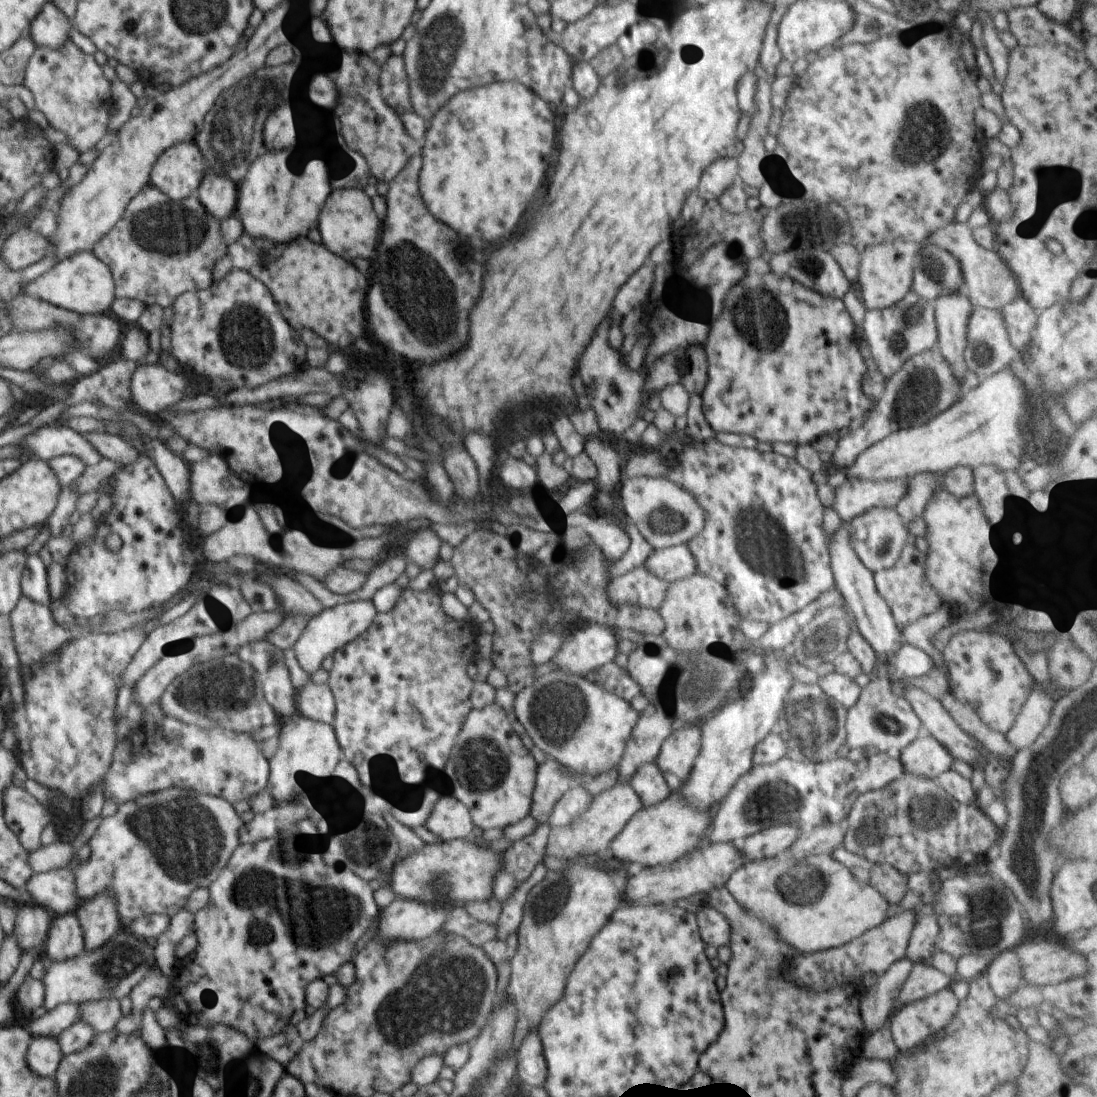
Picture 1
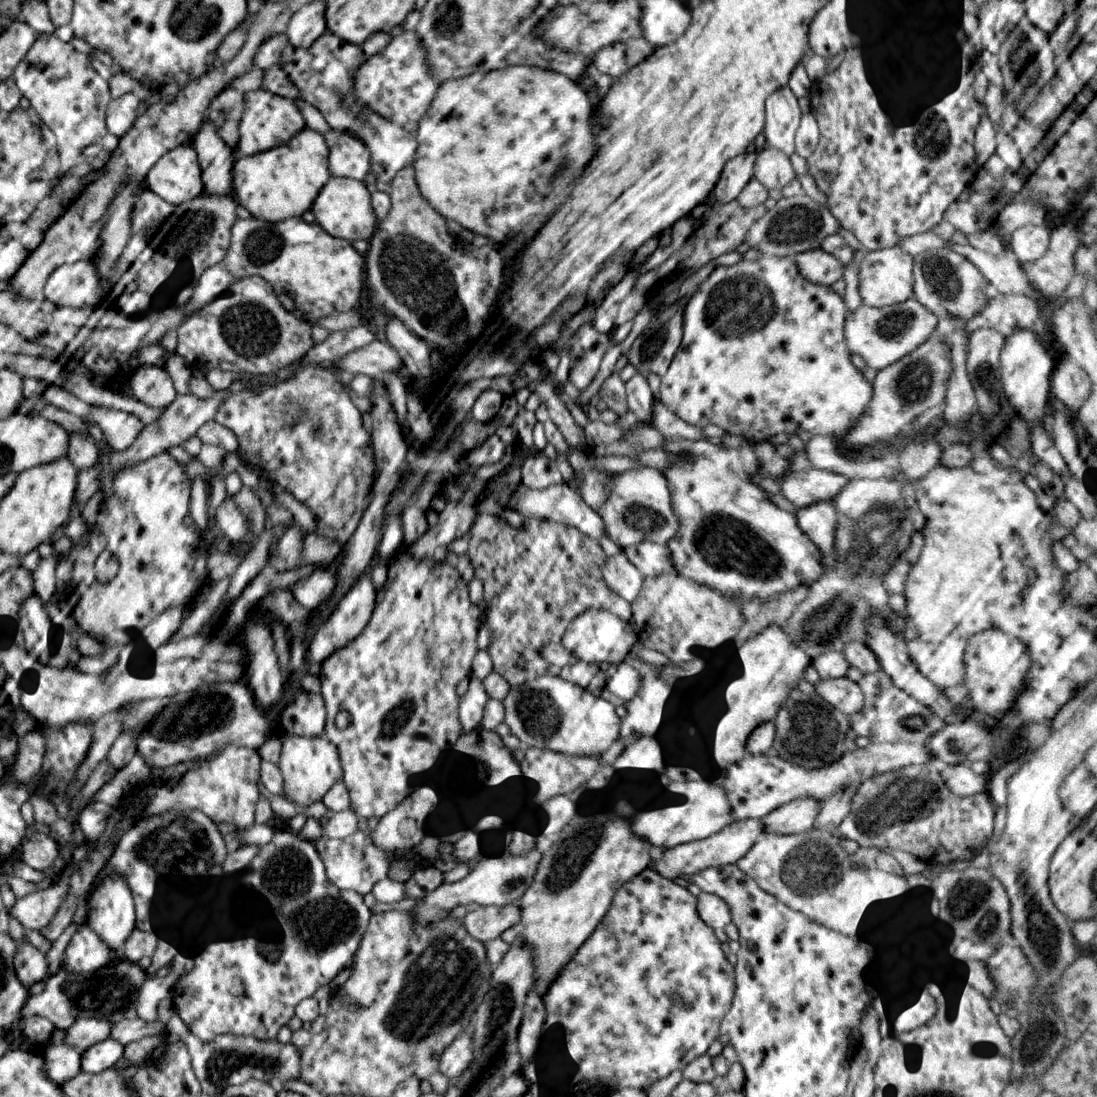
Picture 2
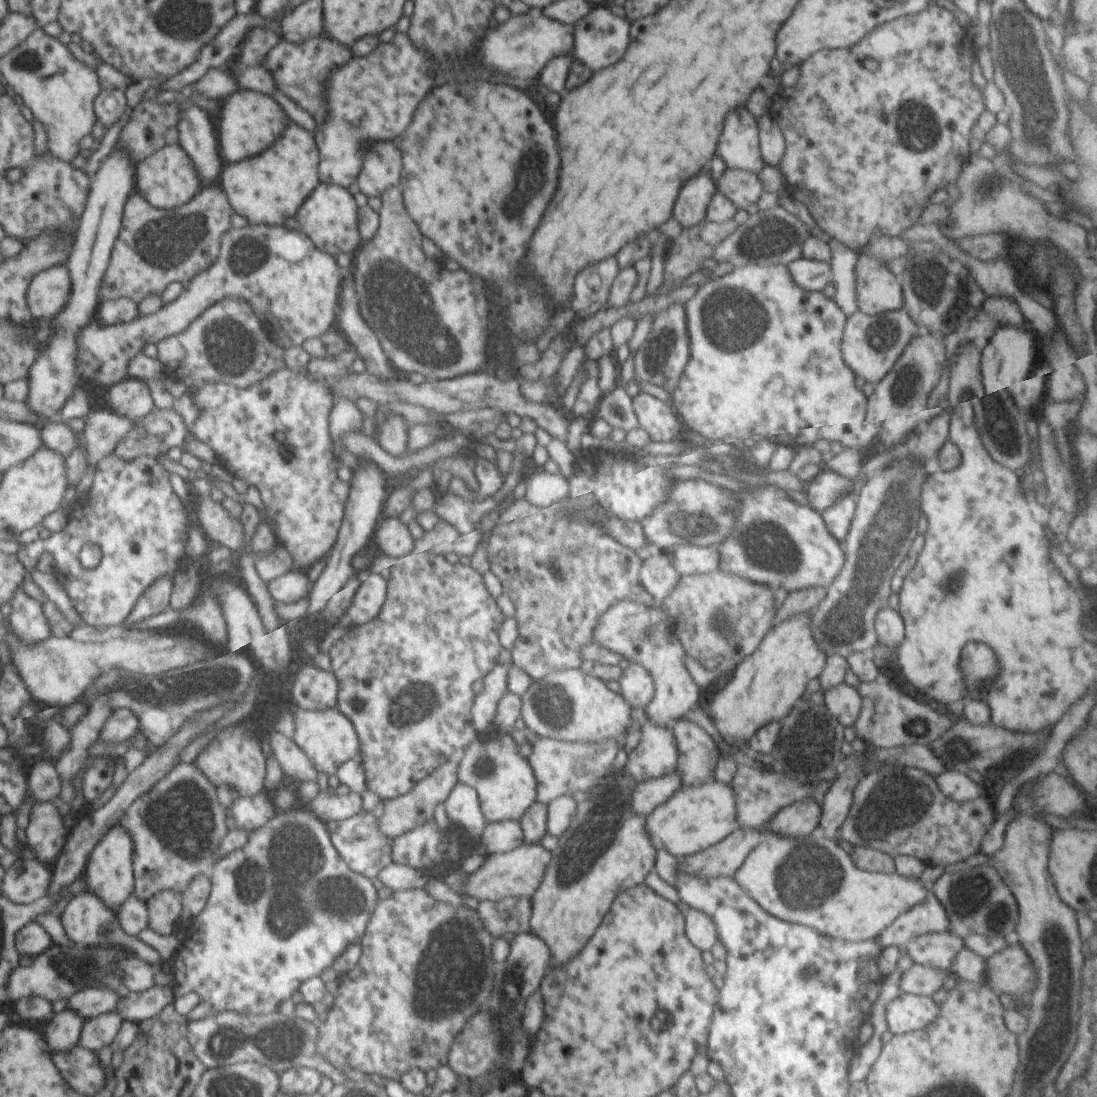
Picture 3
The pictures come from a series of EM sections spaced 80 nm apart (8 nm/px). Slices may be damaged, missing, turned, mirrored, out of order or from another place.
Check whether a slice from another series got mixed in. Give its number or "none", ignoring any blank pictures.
none

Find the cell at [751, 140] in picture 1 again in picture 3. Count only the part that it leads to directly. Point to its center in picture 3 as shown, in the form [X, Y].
[743, 188]

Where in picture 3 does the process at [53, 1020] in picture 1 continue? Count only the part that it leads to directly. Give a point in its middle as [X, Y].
[88, 1003]

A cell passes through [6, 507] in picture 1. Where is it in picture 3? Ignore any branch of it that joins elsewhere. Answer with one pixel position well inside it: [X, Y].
[29, 491]

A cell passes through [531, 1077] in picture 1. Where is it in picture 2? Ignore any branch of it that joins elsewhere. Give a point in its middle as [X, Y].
[529, 1030]

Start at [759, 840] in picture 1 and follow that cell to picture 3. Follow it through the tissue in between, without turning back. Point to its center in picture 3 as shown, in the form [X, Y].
[802, 820]

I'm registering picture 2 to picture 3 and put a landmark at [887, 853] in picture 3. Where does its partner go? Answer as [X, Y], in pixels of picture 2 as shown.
[886, 848]

